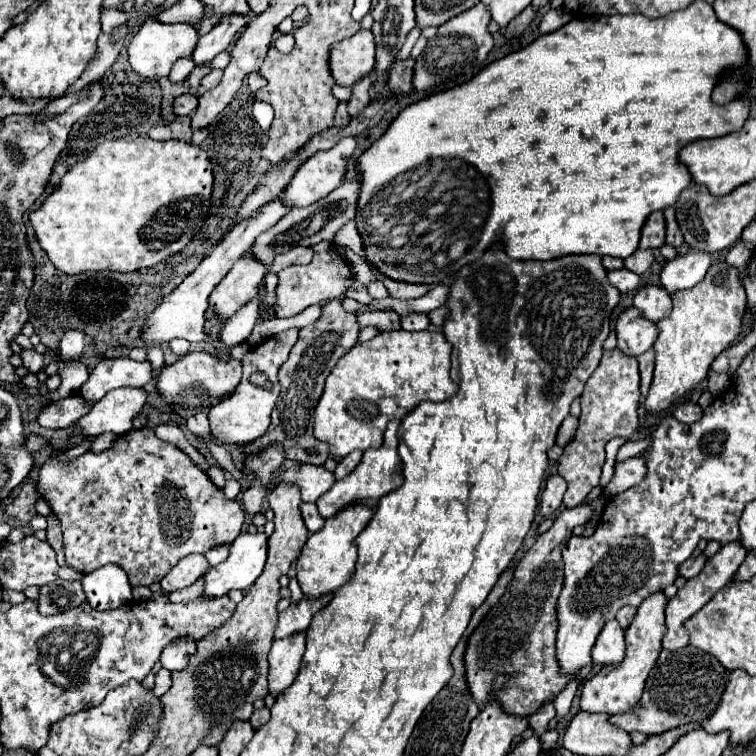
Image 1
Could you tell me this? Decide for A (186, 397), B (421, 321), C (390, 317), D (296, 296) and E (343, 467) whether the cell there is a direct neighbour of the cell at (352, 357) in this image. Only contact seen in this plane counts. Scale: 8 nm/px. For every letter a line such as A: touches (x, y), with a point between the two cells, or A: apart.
A: apart
B: touches (415, 330)
C: touches (390, 330)
D: apart
E: touches (351, 452)

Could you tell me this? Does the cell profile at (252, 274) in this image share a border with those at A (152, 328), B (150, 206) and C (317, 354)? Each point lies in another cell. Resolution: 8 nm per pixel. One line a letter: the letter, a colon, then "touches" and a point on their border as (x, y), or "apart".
A: touches (213, 290)
B: apart
C: apart

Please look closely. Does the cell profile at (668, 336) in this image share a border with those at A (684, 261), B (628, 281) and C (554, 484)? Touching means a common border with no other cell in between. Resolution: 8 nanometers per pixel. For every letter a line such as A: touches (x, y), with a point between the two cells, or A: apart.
A: touches (694, 284)
B: apart
C: apart

